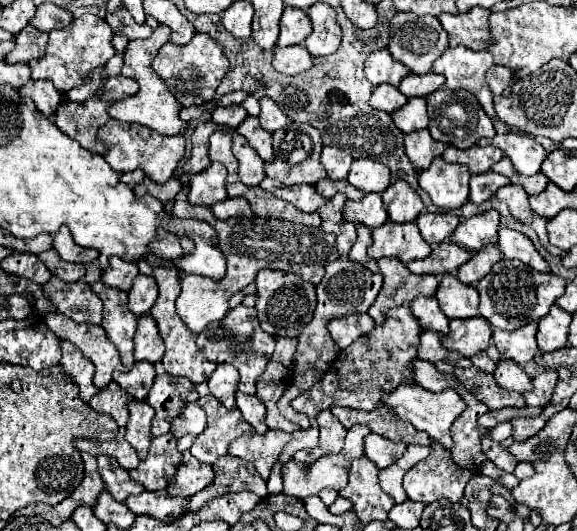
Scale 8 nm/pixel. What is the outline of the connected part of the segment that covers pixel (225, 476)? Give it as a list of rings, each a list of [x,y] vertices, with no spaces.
[[[225,454],[223,458],[217,458],[217,462],[213,464],[213,472],[215,472],[215,478],[211,486],[203,488],[199,494],[193,494],[189,498],[187,512],[197,510],[199,506],[203,506],[203,502],[217,498],[219,494],[241,492],[241,490],[249,490],[261,498],[267,494],[267,482],[257,474],[251,462]]]

